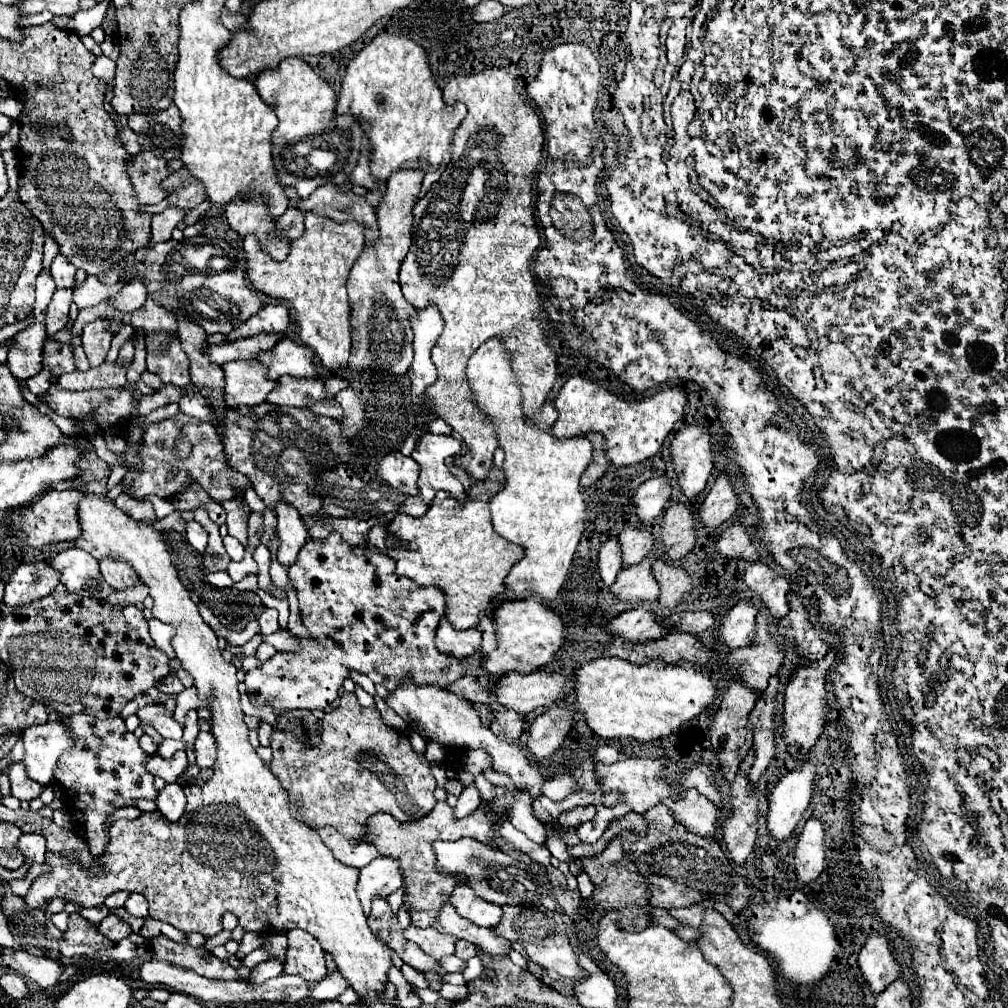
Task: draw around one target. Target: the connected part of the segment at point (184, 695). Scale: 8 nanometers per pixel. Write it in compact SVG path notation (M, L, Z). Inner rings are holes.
M195 687L183 689L183 691L177 695L177 707L175 707L175 711L173 711L173 717L177 719L177 723L185 725L185 715L187 715L187 711L199 709L199 707L203 707L203 705L205 705L205 703L197 697Z

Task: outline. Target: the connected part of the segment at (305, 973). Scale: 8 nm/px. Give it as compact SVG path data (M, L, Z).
M301 929L287 931L287 939L289 939L289 949L283 973L299 975L309 983L309 987L313 987L327 975L325 953L321 945L317 943L317 939L313 939L307 931Z

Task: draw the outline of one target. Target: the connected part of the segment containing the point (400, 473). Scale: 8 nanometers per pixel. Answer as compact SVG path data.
M389 453L385 455L379 465L377 473L383 481L387 481L391 487L395 487L399 493L405 495L417 495L417 475L419 475L419 465L411 459L405 457L403 453Z

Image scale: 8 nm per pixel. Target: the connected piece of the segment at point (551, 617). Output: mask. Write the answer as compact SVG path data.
M535 599L505 601L493 611L493 619L497 623L497 629L495 629L497 647L489 655L483 655L483 661L481 661L481 667L489 675L501 675L509 671L517 671L517 673L537 671L563 645L565 633L567 633L563 619L551 609L547 609L545 605L537 603Z

